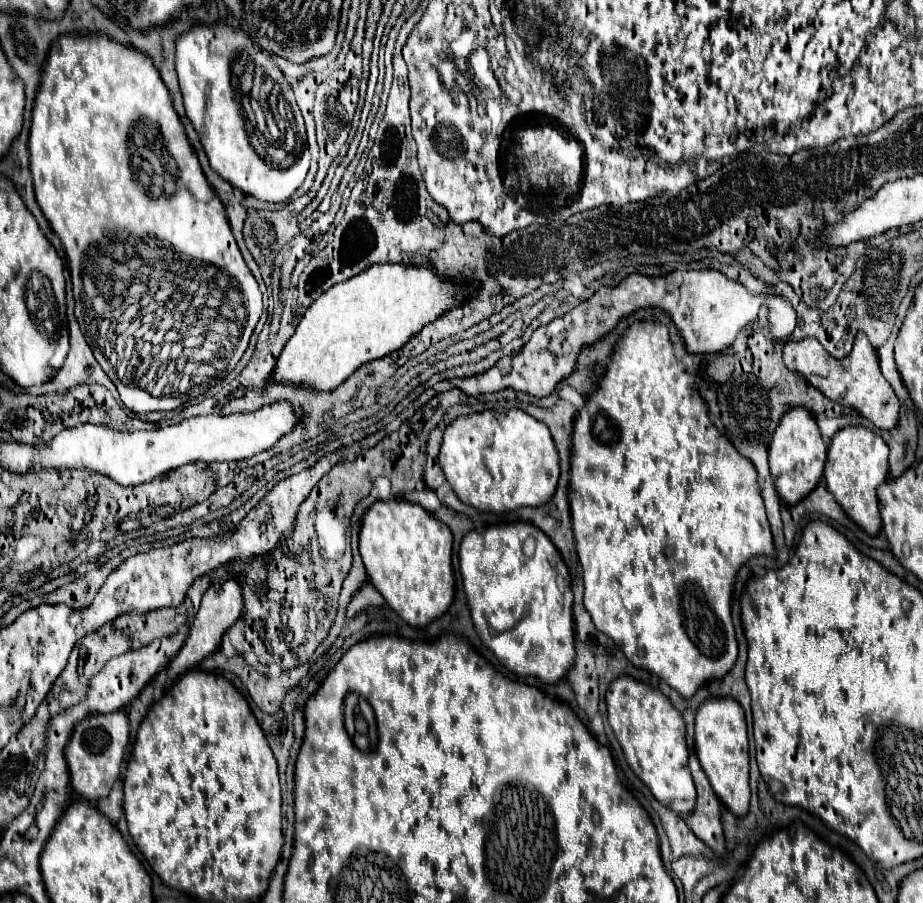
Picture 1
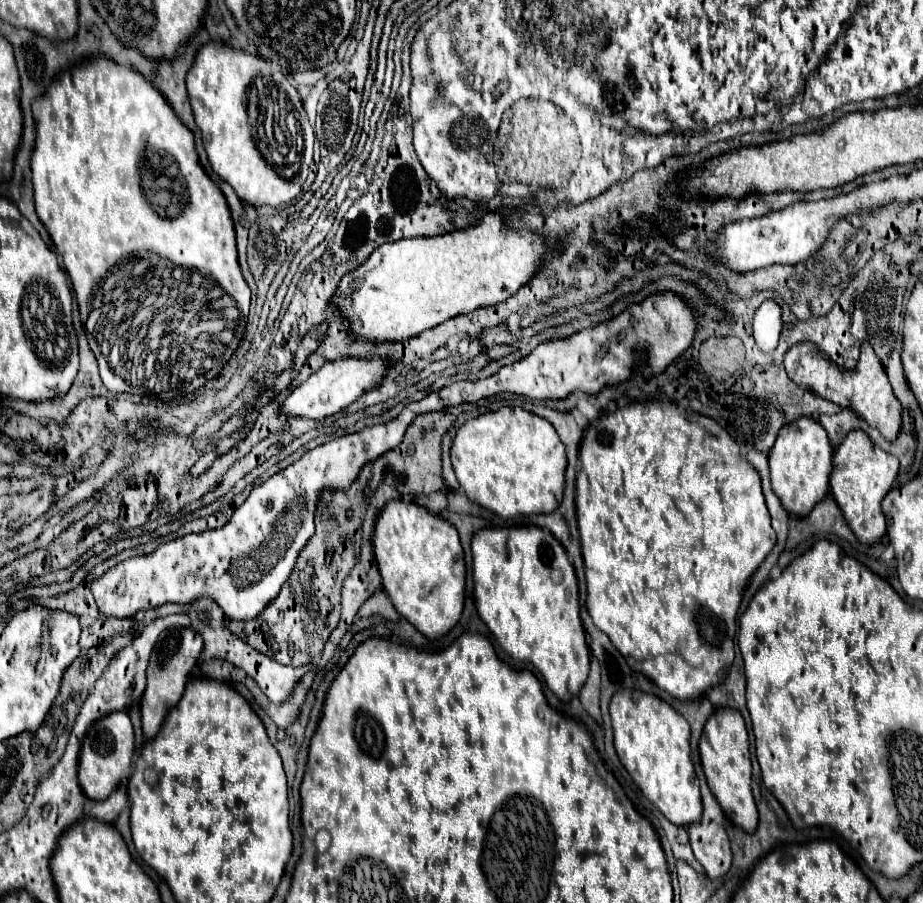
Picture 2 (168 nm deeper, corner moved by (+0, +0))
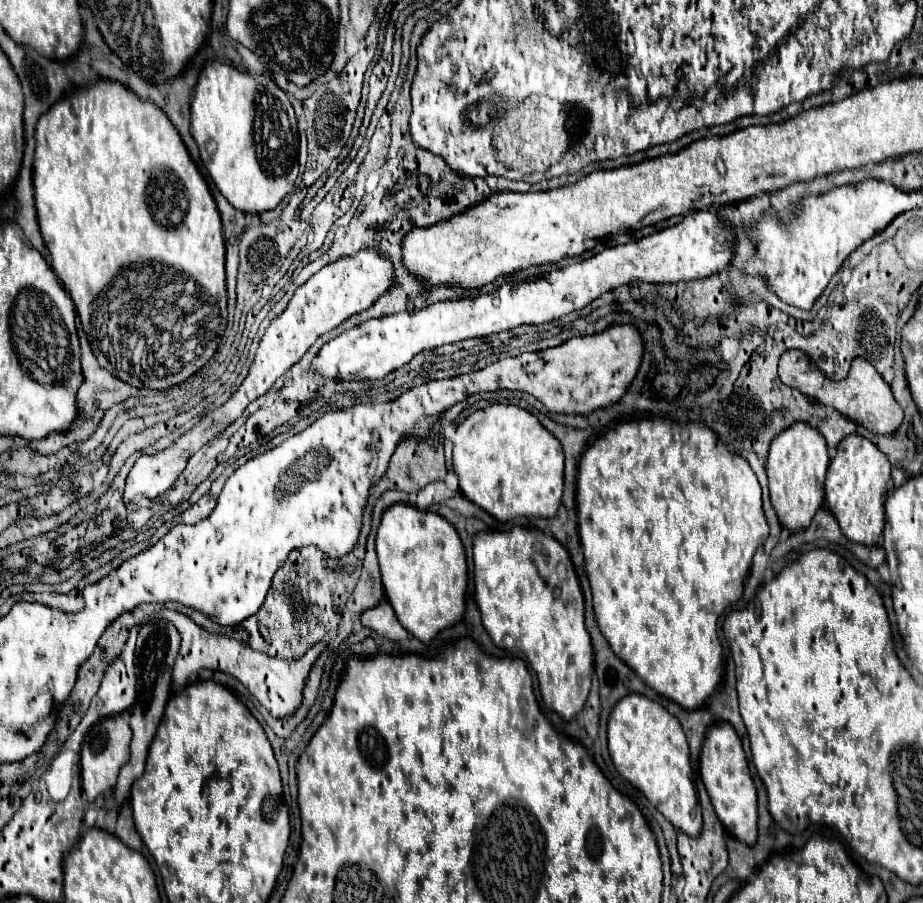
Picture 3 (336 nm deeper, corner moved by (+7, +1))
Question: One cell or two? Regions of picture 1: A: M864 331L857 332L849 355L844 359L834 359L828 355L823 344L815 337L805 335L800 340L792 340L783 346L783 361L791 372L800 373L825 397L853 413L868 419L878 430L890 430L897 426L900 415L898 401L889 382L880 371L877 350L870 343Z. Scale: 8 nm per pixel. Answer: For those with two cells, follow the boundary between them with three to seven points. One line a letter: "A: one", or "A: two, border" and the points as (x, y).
A: one

